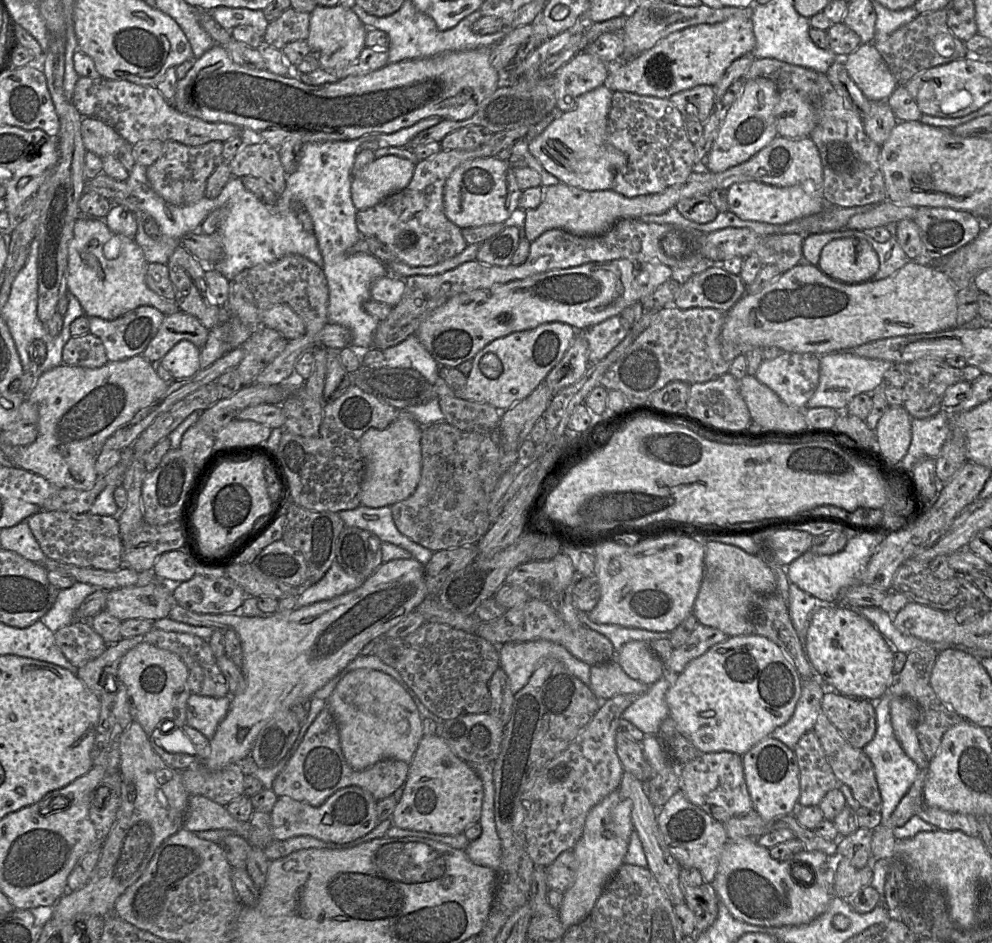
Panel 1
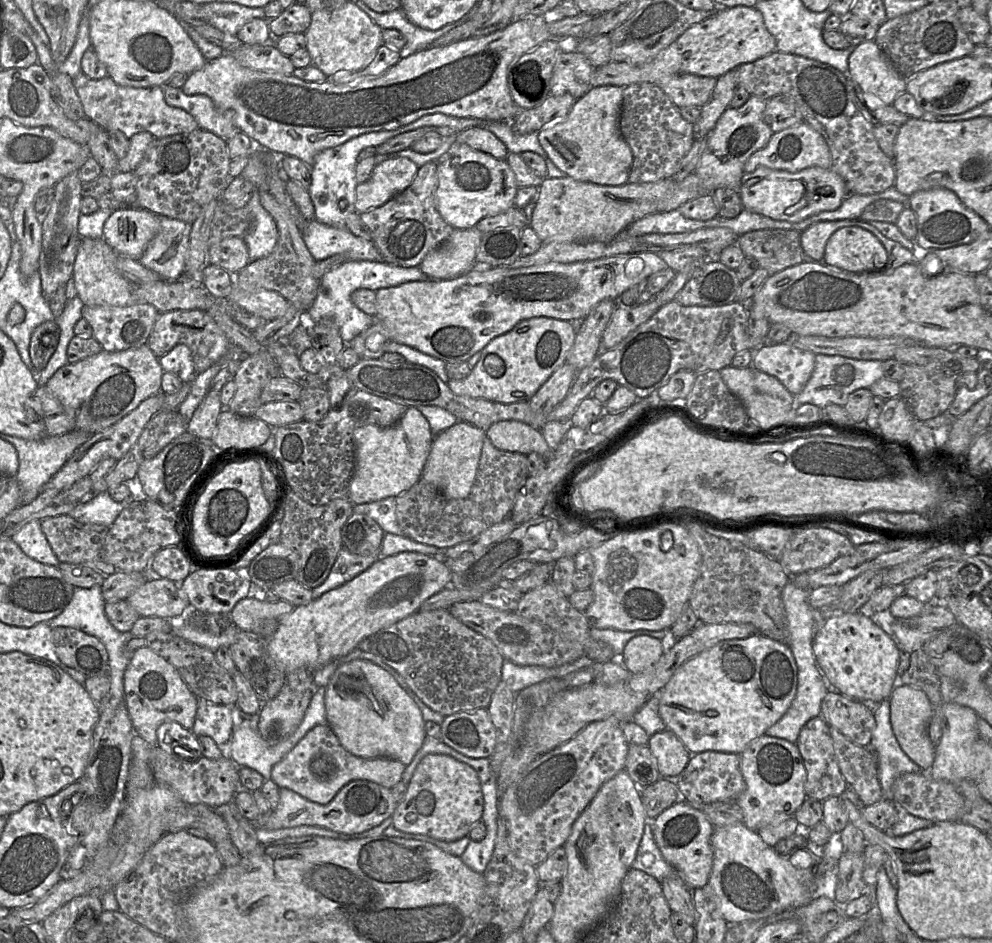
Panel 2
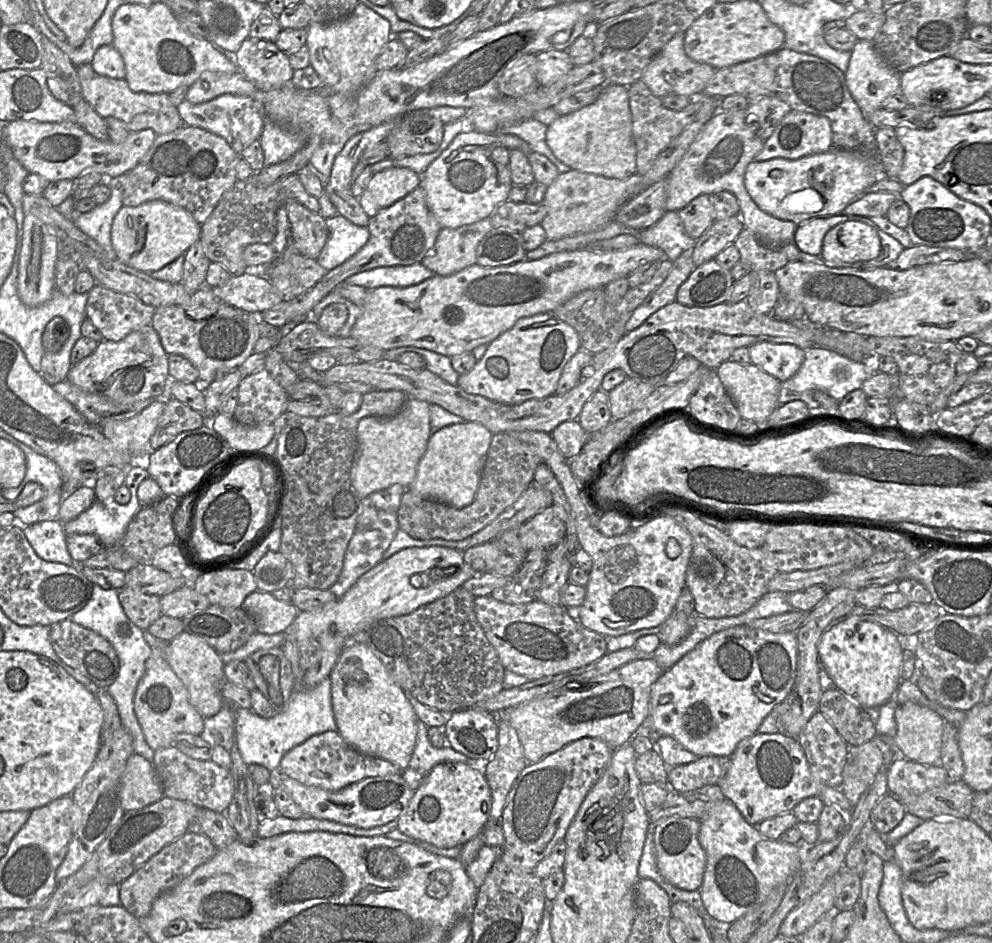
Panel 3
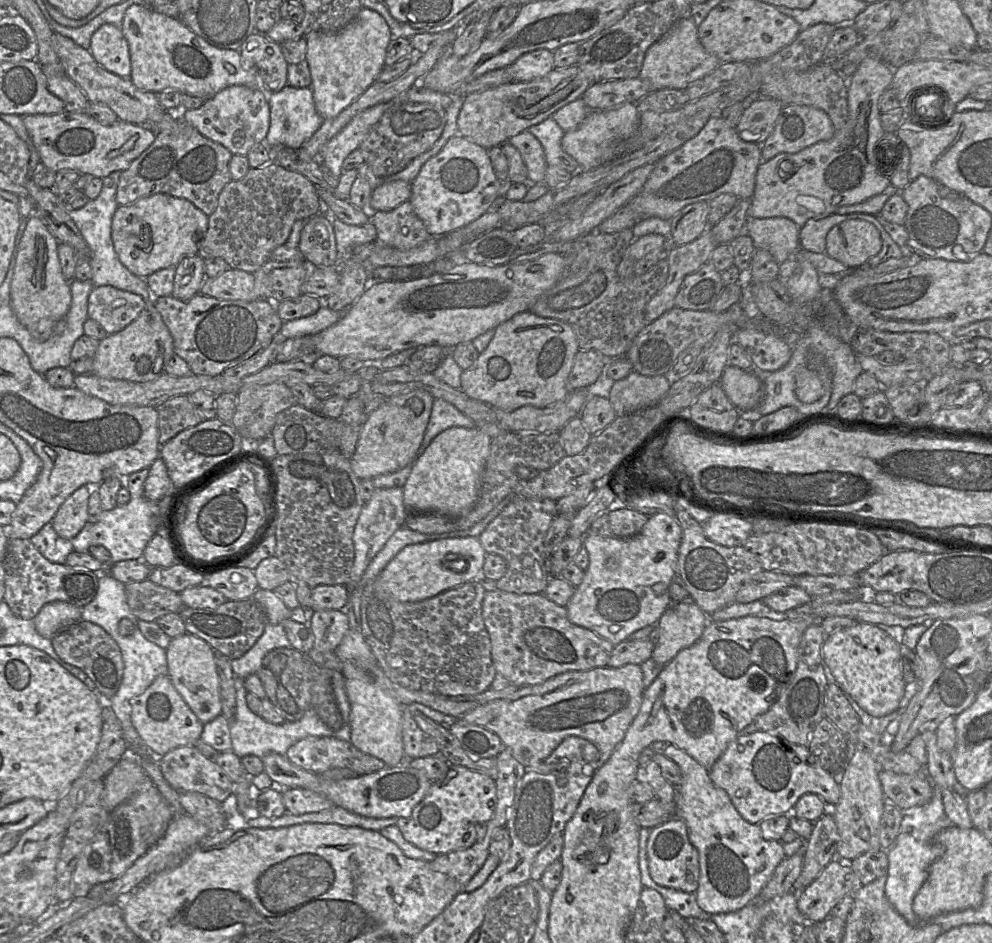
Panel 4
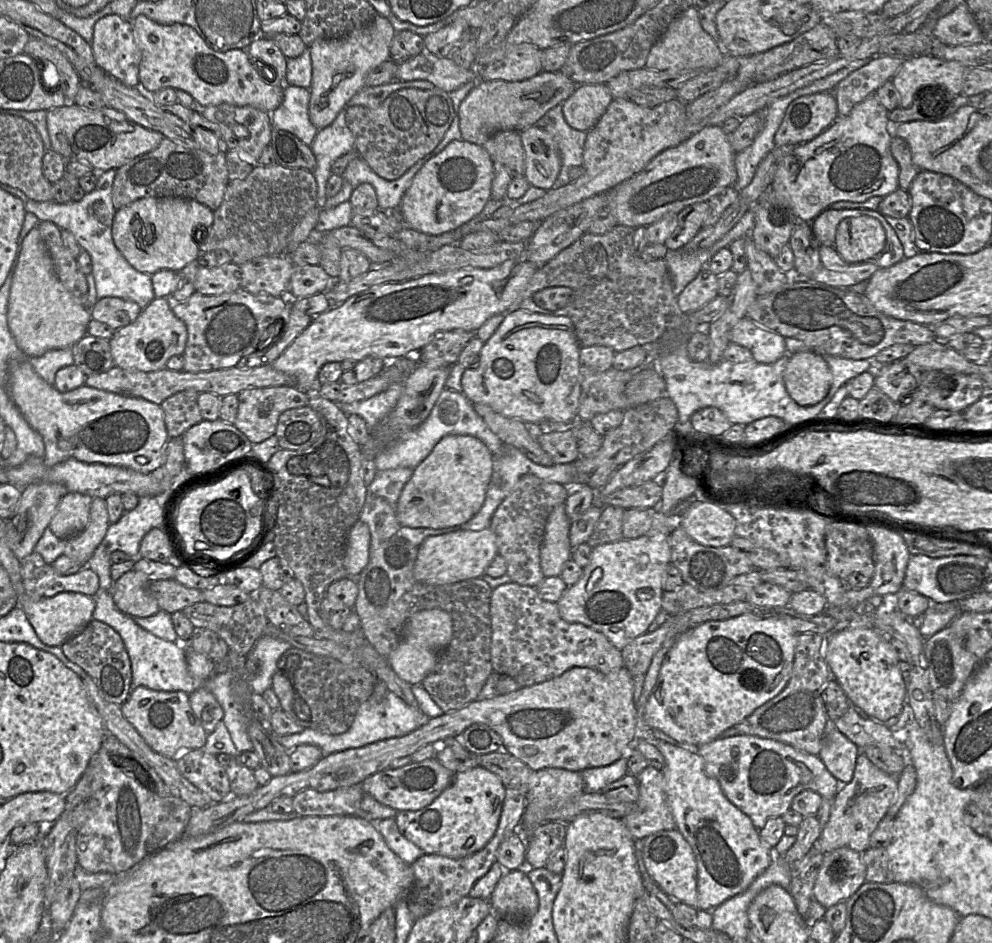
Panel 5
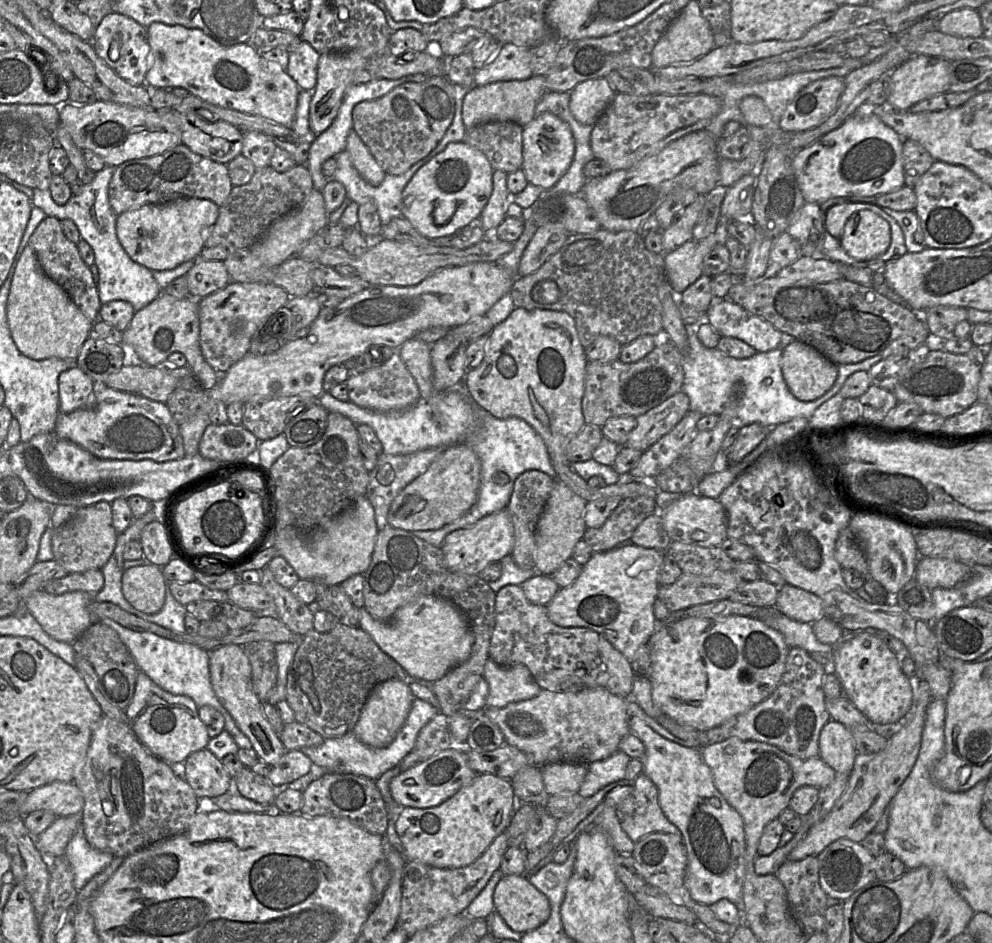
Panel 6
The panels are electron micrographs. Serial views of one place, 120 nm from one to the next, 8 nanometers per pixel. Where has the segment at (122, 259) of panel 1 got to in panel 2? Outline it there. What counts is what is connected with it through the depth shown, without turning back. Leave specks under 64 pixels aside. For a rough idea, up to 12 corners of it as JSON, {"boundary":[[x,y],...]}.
{"boundary":[[81,238],[72,279],[86,306],[137,303],[104,238]]}

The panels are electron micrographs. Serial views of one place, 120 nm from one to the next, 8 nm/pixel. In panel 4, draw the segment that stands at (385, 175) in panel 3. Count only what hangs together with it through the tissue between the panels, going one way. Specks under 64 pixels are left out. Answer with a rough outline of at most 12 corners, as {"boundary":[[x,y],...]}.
{"boundary":[[387,180],[372,190],[369,211],[409,200],[411,183]]}

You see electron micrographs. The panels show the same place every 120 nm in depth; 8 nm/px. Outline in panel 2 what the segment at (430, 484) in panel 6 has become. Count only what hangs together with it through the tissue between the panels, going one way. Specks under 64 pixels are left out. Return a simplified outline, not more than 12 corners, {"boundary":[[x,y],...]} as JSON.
{"boundary":[[464,421],[436,434],[422,478],[466,498],[484,429]]}

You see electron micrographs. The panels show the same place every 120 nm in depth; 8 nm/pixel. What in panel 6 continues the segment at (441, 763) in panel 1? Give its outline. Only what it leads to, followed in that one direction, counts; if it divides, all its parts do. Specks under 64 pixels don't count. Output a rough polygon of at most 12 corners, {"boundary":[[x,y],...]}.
{"boundary":[[478,774],[395,822],[408,861],[473,863],[510,825],[509,780]]}

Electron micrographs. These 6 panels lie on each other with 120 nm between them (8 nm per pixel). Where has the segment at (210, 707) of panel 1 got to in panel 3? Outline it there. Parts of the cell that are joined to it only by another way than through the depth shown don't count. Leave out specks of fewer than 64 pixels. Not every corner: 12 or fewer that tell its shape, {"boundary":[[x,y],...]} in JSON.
{"boundary":[[227,704],[204,718],[200,737],[231,750],[235,709]]}

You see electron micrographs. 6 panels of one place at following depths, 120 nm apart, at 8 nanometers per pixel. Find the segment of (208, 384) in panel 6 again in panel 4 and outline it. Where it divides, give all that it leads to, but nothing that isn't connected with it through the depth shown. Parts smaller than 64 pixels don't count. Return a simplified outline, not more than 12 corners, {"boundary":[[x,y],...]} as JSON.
{"boundary":[[147,305],[100,340],[92,372],[152,381],[173,354],[173,338]]}

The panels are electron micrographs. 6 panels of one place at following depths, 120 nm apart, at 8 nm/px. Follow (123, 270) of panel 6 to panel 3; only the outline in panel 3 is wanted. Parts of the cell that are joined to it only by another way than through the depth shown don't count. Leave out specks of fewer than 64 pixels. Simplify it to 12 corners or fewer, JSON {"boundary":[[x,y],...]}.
{"boundary":[[127,178],[104,179],[109,199],[75,215],[76,227],[103,247],[112,247],[111,227],[123,206]]}

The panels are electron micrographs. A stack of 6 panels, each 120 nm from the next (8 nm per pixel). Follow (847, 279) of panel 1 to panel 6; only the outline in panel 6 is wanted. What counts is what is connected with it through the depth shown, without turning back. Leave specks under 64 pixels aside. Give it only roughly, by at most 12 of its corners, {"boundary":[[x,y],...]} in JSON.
{"boundary":[[876,213],[849,217],[839,241],[867,261],[886,252],[891,229]]}

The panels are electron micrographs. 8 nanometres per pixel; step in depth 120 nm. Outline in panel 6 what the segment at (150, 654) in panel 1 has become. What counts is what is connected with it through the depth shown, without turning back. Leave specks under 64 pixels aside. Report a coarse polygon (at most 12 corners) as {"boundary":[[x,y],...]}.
{"boundary":[[139,671],[125,710],[152,755],[176,766],[211,739],[188,696]]}

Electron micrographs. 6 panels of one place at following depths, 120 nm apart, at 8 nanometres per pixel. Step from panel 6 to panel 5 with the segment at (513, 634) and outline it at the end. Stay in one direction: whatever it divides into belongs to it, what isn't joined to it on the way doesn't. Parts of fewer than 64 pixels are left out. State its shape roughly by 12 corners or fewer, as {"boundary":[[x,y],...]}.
{"boundary":[[496,587],[491,664],[529,687],[624,667],[536,588]]}

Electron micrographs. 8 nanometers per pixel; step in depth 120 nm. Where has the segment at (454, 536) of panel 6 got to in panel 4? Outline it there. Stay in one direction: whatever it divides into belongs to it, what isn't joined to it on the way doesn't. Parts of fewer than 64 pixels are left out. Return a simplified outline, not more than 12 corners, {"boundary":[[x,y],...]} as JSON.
{"boundary":[[479,537],[404,547],[378,576],[400,602],[482,578]]}

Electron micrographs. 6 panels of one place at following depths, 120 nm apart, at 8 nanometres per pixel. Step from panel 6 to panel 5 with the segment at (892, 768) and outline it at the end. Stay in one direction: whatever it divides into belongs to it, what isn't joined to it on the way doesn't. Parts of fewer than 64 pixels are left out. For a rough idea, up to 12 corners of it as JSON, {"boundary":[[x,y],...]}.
{"boundary":[[862,752],[813,847],[863,854],[898,777]]}

